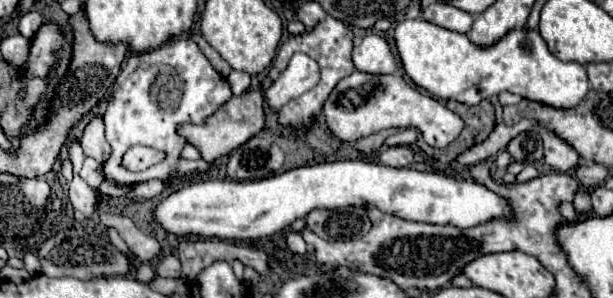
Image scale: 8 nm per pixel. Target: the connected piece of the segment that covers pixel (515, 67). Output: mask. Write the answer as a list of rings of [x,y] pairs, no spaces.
[[[415,18],[415,20],[405,20],[395,28],[395,42],[397,42],[403,68],[411,76],[411,80],[441,100],[457,100],[457,102],[475,106],[485,98],[497,96],[501,92],[511,92],[535,102],[543,102],[553,108],[573,108],[575,104],[583,100],[583,96],[589,90],[585,66],[561,62],[557,56],[553,56],[537,28],[533,30],[515,28],[515,30],[509,30],[501,40],[497,40],[491,46],[477,46],[469,40],[467,34],[441,28],[423,18]]]

